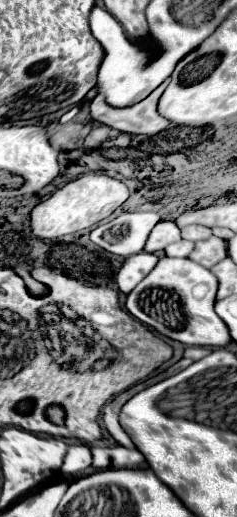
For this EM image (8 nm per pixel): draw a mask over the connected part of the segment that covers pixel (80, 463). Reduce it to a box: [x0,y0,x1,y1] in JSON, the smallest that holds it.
[61,443,91,475]

